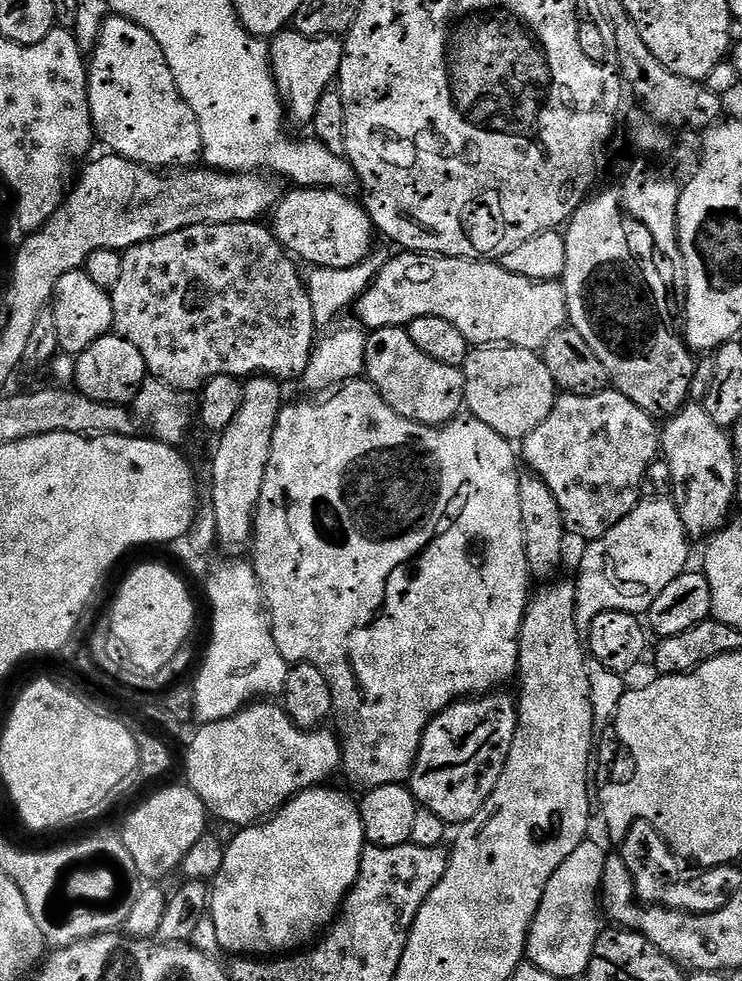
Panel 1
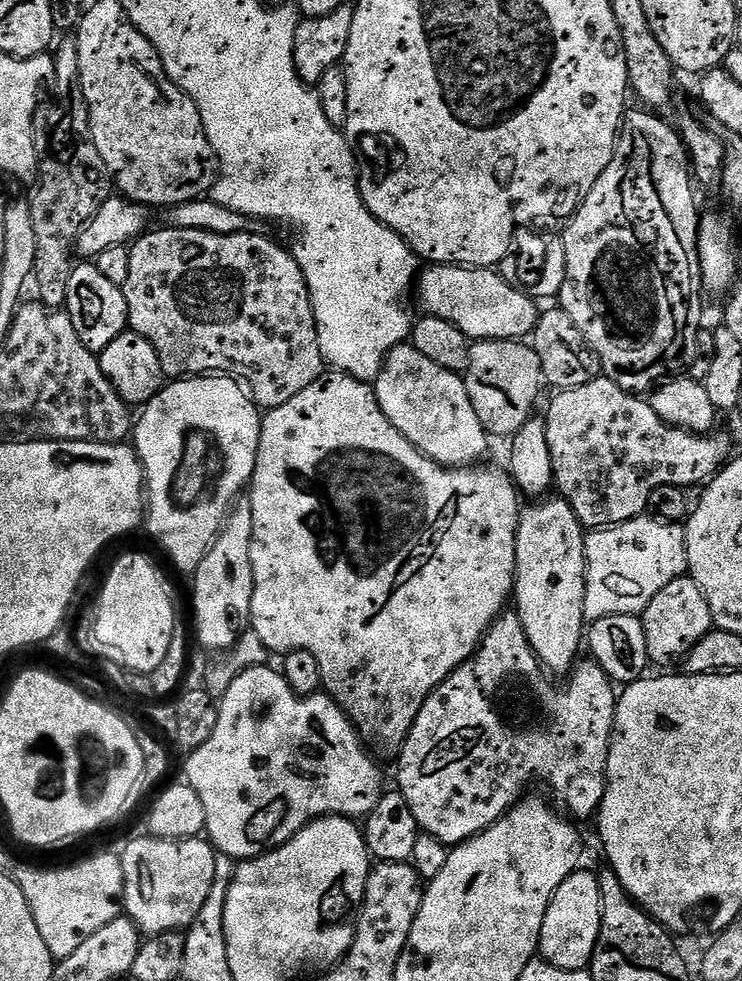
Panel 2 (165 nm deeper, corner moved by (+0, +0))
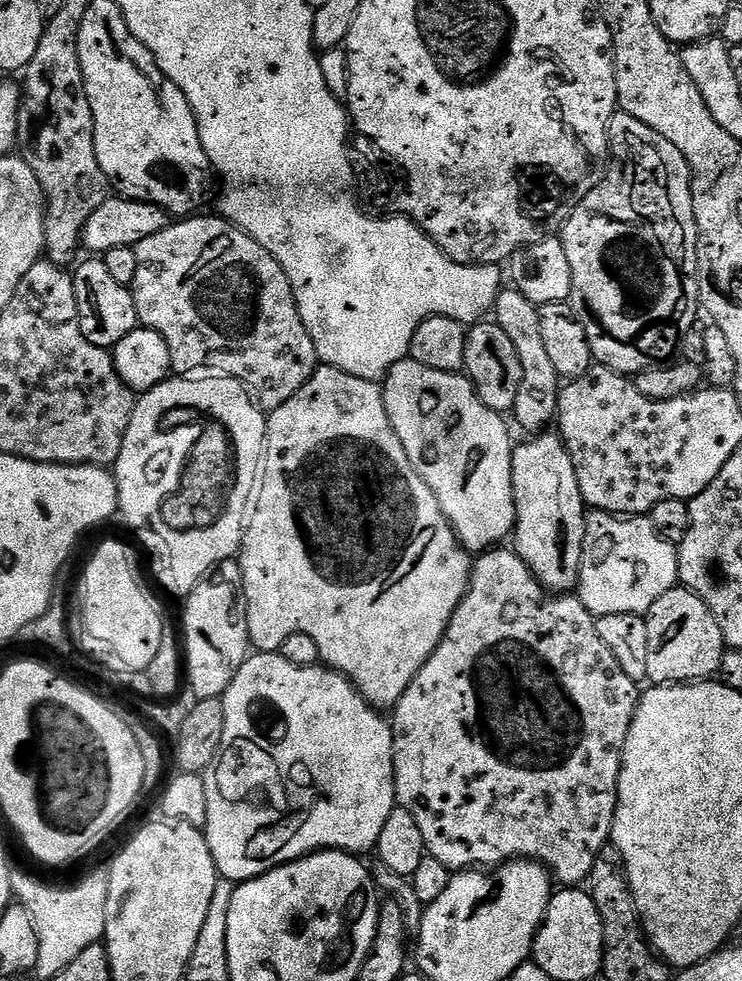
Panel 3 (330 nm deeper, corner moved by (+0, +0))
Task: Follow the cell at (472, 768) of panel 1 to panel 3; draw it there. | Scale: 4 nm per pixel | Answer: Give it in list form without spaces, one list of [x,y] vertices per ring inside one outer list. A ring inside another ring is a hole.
[[[497,546],[483,554],[477,555],[472,565],[472,580],[468,583],[468,593],[462,598],[458,610],[454,610],[454,618],[450,618],[448,629],[442,638],[442,642],[434,650],[432,657],[422,666],[422,670],[418,670],[414,682],[410,682],[410,686],[406,686],[406,694],[402,694],[402,698],[396,704],[390,716],[392,725],[392,757],[394,758],[394,778],[396,779],[396,802],[399,807],[410,810],[410,814],[414,817],[414,822],[418,822],[418,830],[422,830],[422,842],[424,843],[425,853],[438,858],[438,862],[442,862],[442,866],[446,866],[454,874],[479,868],[488,870],[493,866],[506,864],[510,860],[534,860],[548,869],[557,885],[583,885],[583,880],[585,883],[592,875],[594,862],[601,859],[603,852],[600,851],[606,846],[609,847],[612,838],[616,799],[618,798],[618,778],[620,777],[620,767],[622,766],[622,754],[626,746],[626,734],[630,734],[630,722],[634,718],[636,707],[642,695],[641,689],[638,690],[636,688],[639,688],[637,681],[632,680],[622,671],[622,666],[618,666],[618,661],[614,658],[614,654],[610,654],[610,649],[602,643],[602,638],[598,638],[596,617],[592,615],[590,610],[586,610],[586,606],[580,601],[579,595],[560,594],[553,598],[551,595],[546,594],[546,590],[537,582],[536,575],[530,570],[530,566],[526,566],[526,562],[518,553],[509,549],[507,552],[504,546]]]

